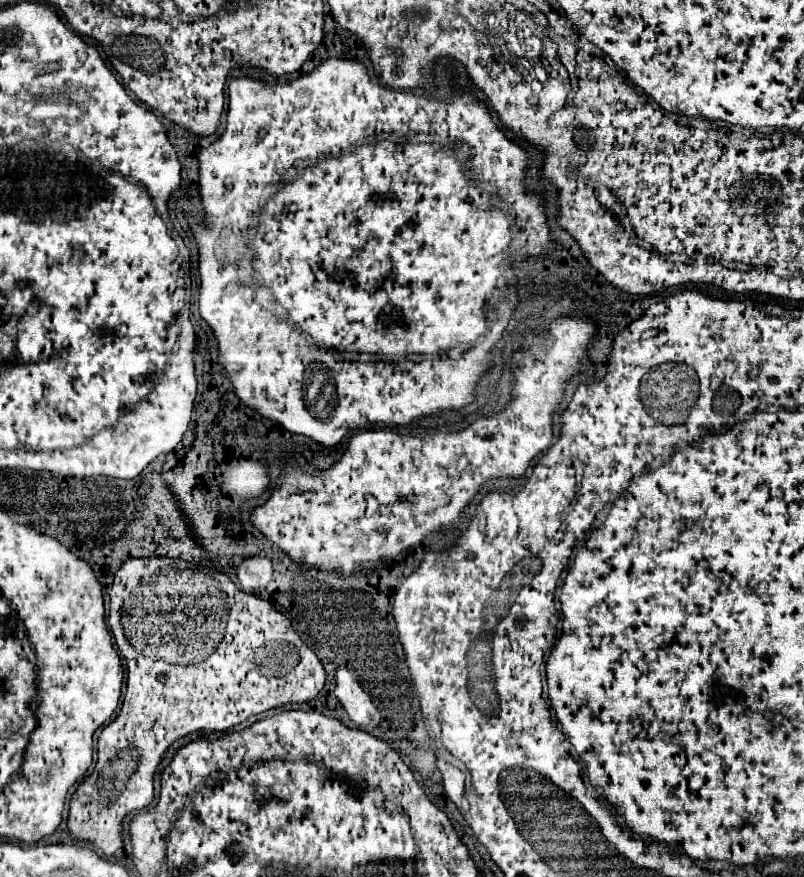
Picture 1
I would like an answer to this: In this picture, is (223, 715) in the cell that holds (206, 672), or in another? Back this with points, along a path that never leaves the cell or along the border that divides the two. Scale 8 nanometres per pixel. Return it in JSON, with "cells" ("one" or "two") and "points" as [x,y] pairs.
{"cells":"one","points":[[215,695]]}

